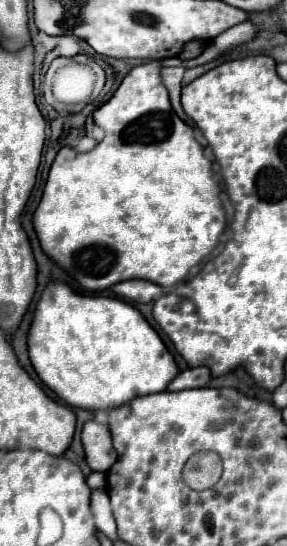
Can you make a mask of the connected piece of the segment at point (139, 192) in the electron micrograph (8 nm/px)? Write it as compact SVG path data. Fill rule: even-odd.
M150 61L150 63L134 67L124 77L118 91L112 95L112 99L106 101L102 107L112 107L112 125L104 127L106 137L88 153L78 153L72 147L62 147L58 151L54 163L52 163L48 183L44 187L42 201L40 201L40 205L38 205L38 209L34 211L34 217L32 217L32 225L34 225L34 231L38 235L40 247L52 261L58 263L58 267L62 267L72 279L76 279L78 287L82 291L86 291L86 293L104 291L104 289L108 289L108 287L112 287L112 285L116 285L120 281L126 281L126 279L146 279L146 281L152 281L156 285L160 285L160 287L172 287L178 281L182 281L184 275L194 265L198 265L214 249L214 245L218 243L220 233L226 227L226 217L224 217L224 211L222 211L222 205L220 205L220 199L218 199L218 187L216 187L216 183L212 179L210 161L204 157L202 147L194 139L192 127L186 125L172 111L168 91L162 85L162 79L160 79L160 63L158 61Z

